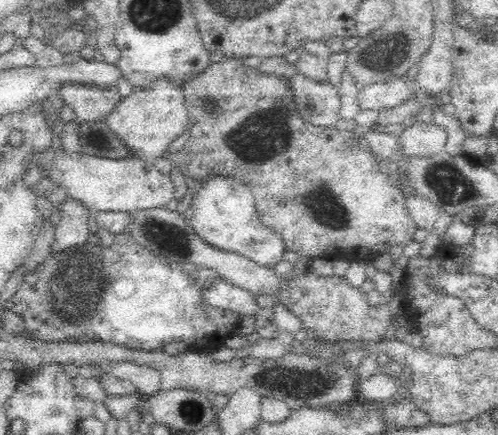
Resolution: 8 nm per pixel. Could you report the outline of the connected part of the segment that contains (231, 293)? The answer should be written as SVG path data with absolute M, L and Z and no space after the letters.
M222 279L212 289L205 292L207 305L235 312L239 316L255 316L258 313L259 307L256 298L246 289Z

